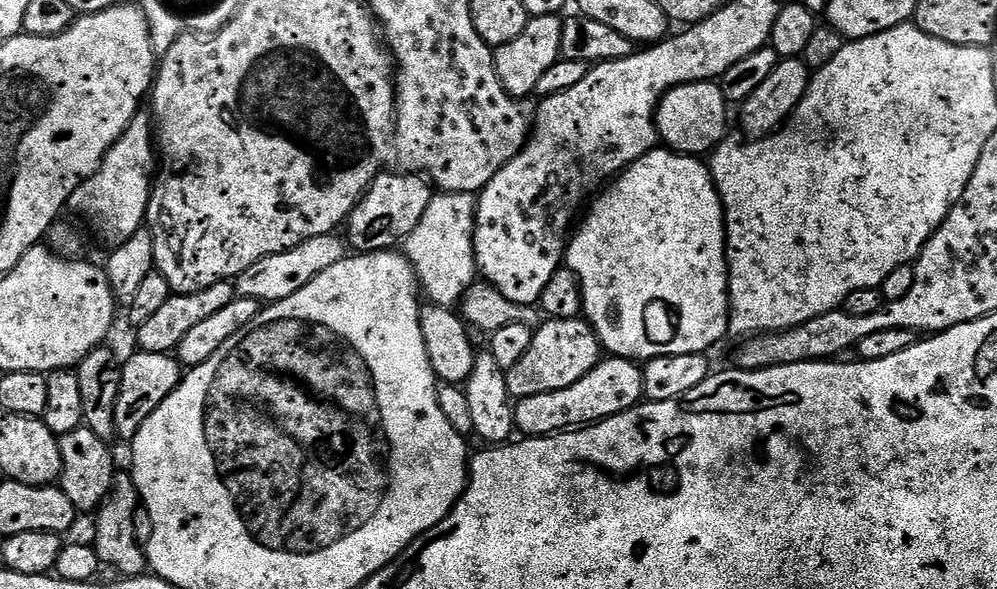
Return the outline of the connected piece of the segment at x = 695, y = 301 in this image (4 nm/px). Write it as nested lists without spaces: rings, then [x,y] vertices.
[[[657,146],[615,177],[604,194],[605,196],[589,210],[584,225],[580,229],[579,227],[575,229],[566,249],[566,266],[580,280],[584,299],[583,319],[587,320],[596,331],[601,349],[613,357],[633,362],[647,362],[659,356],[707,353],[708,348],[714,347],[723,336],[729,335],[728,314],[730,311],[728,307],[728,251],[724,241],[724,207],[716,184],[712,181],[709,165],[703,159],[685,156],[682,152],[673,152],[667,147]]]

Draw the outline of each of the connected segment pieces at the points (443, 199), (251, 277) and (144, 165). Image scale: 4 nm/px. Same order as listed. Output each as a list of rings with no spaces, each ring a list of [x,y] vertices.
[[[440,192],[433,195],[430,206],[426,206],[426,214],[422,214],[422,222],[418,222],[418,226],[414,226],[411,234],[404,239],[402,251],[412,263],[423,295],[428,295],[431,303],[455,309],[456,303],[464,296],[460,314],[471,327],[476,326],[485,334],[491,334],[508,324],[521,322],[536,331],[544,318],[535,305],[512,302],[487,282],[471,286],[478,280],[472,245],[472,235],[476,229],[476,201],[477,197],[471,192]]]
[[[327,232],[318,238],[310,238],[290,250],[270,254],[258,262],[254,262],[254,266],[242,270],[242,274],[235,277],[234,287],[237,297],[245,296],[261,302],[275,302],[290,298],[290,294],[298,294],[298,290],[302,290],[302,286],[314,282],[314,278],[318,278],[318,274],[322,274],[322,270],[330,270],[330,266],[344,260],[346,244],[341,237],[340,240],[338,237],[339,235]]]
[[[141,110],[118,138],[118,142],[114,142],[112,149],[105,154],[98,171],[74,190],[67,207],[70,212],[72,208],[74,215],[84,219],[96,231],[97,238],[108,244],[109,249],[116,248],[145,227],[157,164],[154,120],[147,111]]]

